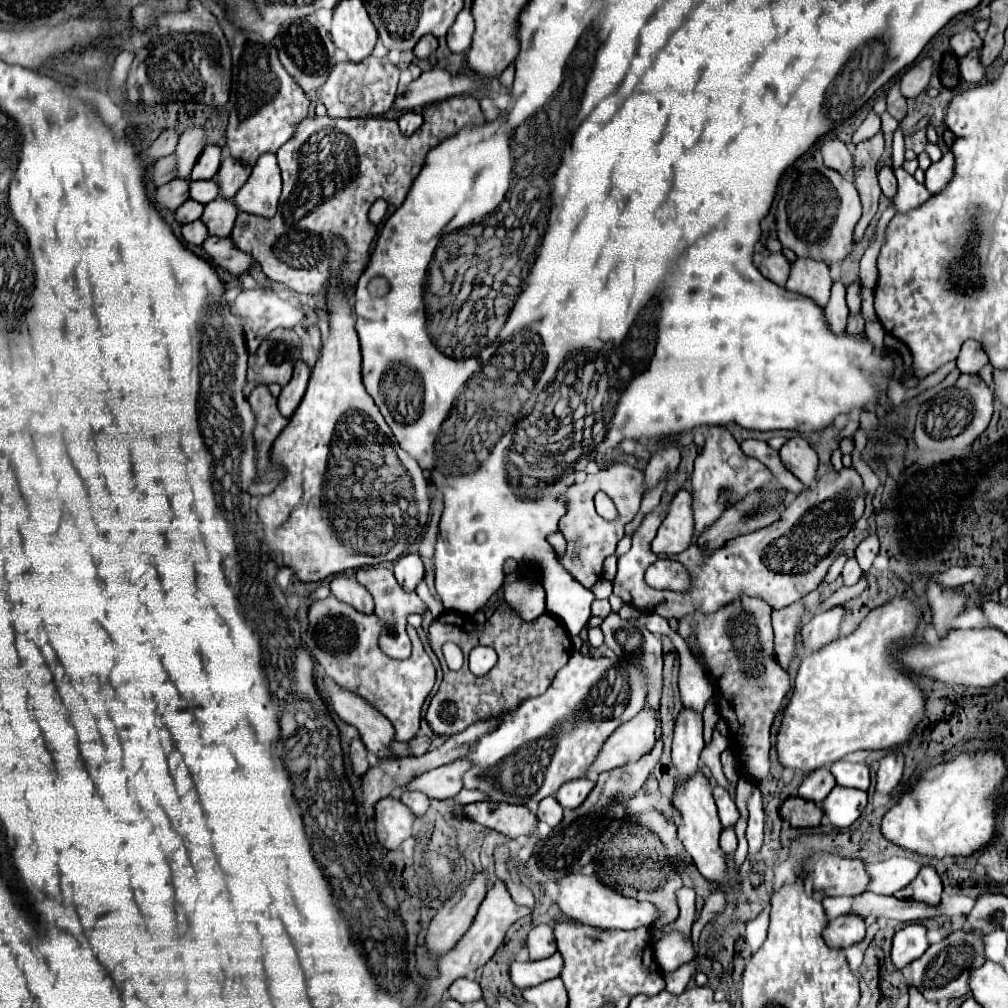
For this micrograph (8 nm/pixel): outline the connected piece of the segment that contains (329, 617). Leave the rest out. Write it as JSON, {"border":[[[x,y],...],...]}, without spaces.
{"border":[[[328,597],[324,601],[314,601],[308,611],[308,651],[312,657],[324,667],[326,675],[334,679],[342,689],[348,689],[362,699],[366,699],[374,709],[378,709],[396,729],[396,741],[410,741],[420,727],[420,709],[424,699],[430,695],[436,671],[422,647],[422,641],[414,627],[406,627],[412,641],[412,655],[406,661],[390,659],[378,647],[378,637],[384,627],[382,619],[376,615],[364,615],[350,605],[338,601],[336,597]]]}

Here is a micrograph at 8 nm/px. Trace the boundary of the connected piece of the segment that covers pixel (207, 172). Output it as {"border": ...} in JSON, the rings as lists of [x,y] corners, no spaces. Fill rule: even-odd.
{"border":[[[206,145],[206,149],[198,157],[190,177],[192,177],[192,181],[212,179],[218,173],[218,167],[220,167],[220,147],[218,145]]]}

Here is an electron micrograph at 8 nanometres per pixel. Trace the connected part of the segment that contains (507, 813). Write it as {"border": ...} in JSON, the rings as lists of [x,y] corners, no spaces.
{"border":[[[470,803],[462,807],[462,815],[512,839],[532,835],[538,825],[538,817],[528,807],[512,803]]]}

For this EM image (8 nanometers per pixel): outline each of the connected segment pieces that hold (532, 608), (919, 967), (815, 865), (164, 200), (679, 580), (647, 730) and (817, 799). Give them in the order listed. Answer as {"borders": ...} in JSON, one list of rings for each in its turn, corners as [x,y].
{"borders":[[[[512,573],[505,577],[503,589],[504,600],[524,621],[534,621],[546,613],[546,595],[540,583]]],[[[954,931],[944,941],[930,945],[922,957],[918,957],[908,965],[910,985],[916,987],[930,1001],[962,997],[968,993],[970,969],[976,969],[978,965],[982,965],[982,961],[986,961],[982,937],[976,931],[970,931],[970,933]]],[[[814,853],[804,859],[804,871],[812,879],[816,893],[832,897],[864,893],[870,881],[860,859],[844,859],[832,853]]],[[[174,179],[174,181],[158,187],[156,203],[160,207],[166,207],[166,209],[174,211],[174,209],[178,209],[190,197],[188,189],[190,189],[190,181],[188,179]]],[[[662,559],[662,561],[656,561],[654,565],[648,567],[646,583],[650,587],[662,585],[664,589],[670,589],[670,591],[686,591],[690,585],[690,575],[676,561]]],[[[642,709],[634,719],[622,723],[602,745],[596,761],[588,769],[588,777],[594,773],[610,771],[622,767],[630,761],[638,761],[646,751],[654,747],[656,713],[652,709]]],[[[818,769],[806,777],[806,781],[798,789],[798,795],[806,801],[814,801],[816,805],[820,805],[834,787],[836,787],[836,781],[832,773],[828,769]]]]}

